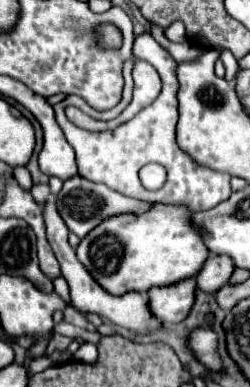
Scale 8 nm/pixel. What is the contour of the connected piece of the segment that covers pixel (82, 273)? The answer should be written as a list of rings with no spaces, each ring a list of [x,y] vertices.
[[[49,201],[49,203],[43,205],[43,217],[45,217],[45,225],[47,225],[47,239],[49,239],[55,255],[57,255],[57,261],[61,265],[61,275],[69,283],[71,307],[75,307],[81,313],[95,313],[95,315],[99,315],[103,319],[109,319],[111,323],[115,323],[115,325],[119,325],[123,329],[129,329],[133,333],[139,333],[139,335],[147,335],[147,333],[153,333],[153,331],[161,329],[161,323],[157,319],[153,319],[153,315],[149,313],[147,291],[143,291],[143,293],[129,291],[129,293],[123,293],[123,295],[111,295],[105,289],[101,289],[101,285],[97,285],[97,281],[91,277],[91,273],[75,257],[75,249],[67,241],[69,229],[61,221],[61,217],[59,217],[57,207],[55,207],[53,201]]]

